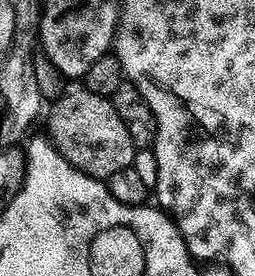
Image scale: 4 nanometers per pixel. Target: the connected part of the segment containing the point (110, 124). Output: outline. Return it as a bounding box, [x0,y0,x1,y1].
[48,88,138,180]

